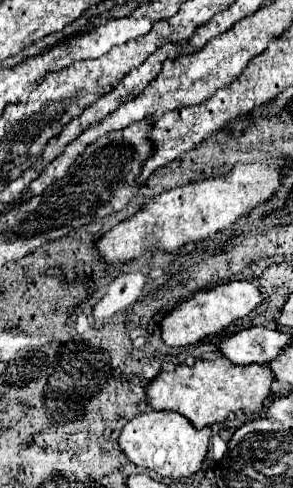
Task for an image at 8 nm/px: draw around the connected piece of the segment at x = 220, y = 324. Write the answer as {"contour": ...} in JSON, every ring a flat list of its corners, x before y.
{"contour":[[231,281,231,283,225,283,225,285,217,285,211,291,199,291,193,299,183,301,179,307,175,307,163,319,163,323,161,323,163,341,169,347,197,345,205,337,223,333,231,323,247,317,251,311,255,311,263,303,265,303,265,295,259,291,257,285,253,285,249,281]]}

